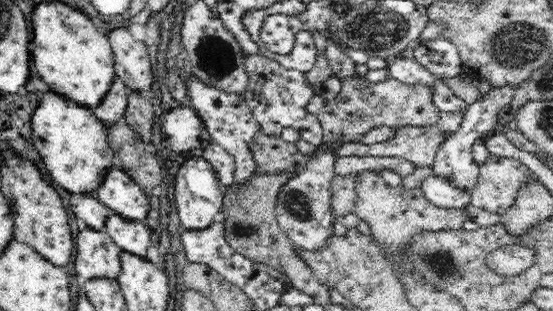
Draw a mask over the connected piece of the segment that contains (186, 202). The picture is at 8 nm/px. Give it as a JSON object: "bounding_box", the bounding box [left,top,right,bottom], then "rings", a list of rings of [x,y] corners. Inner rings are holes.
{"bounding_box":[175,154,223,232],"rings":[[[201,154],[186,158],[180,165],[175,179],[175,202],[182,229],[199,232],[209,228],[222,214],[223,198],[217,173],[211,163]]]}

